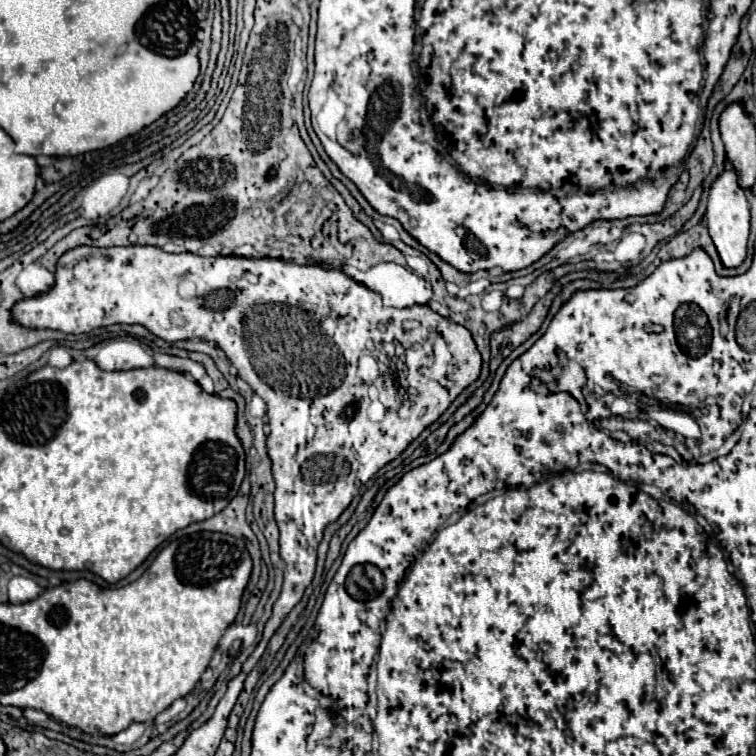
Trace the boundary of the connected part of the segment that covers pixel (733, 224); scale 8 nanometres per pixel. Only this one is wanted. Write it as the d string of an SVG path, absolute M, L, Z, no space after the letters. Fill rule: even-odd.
M725 168L709 188L707 200L707 228L717 246L717 252L725 266L739 266L747 254L747 238L749 238L749 202L745 198L745 190L737 182L737 174L733 168Z

